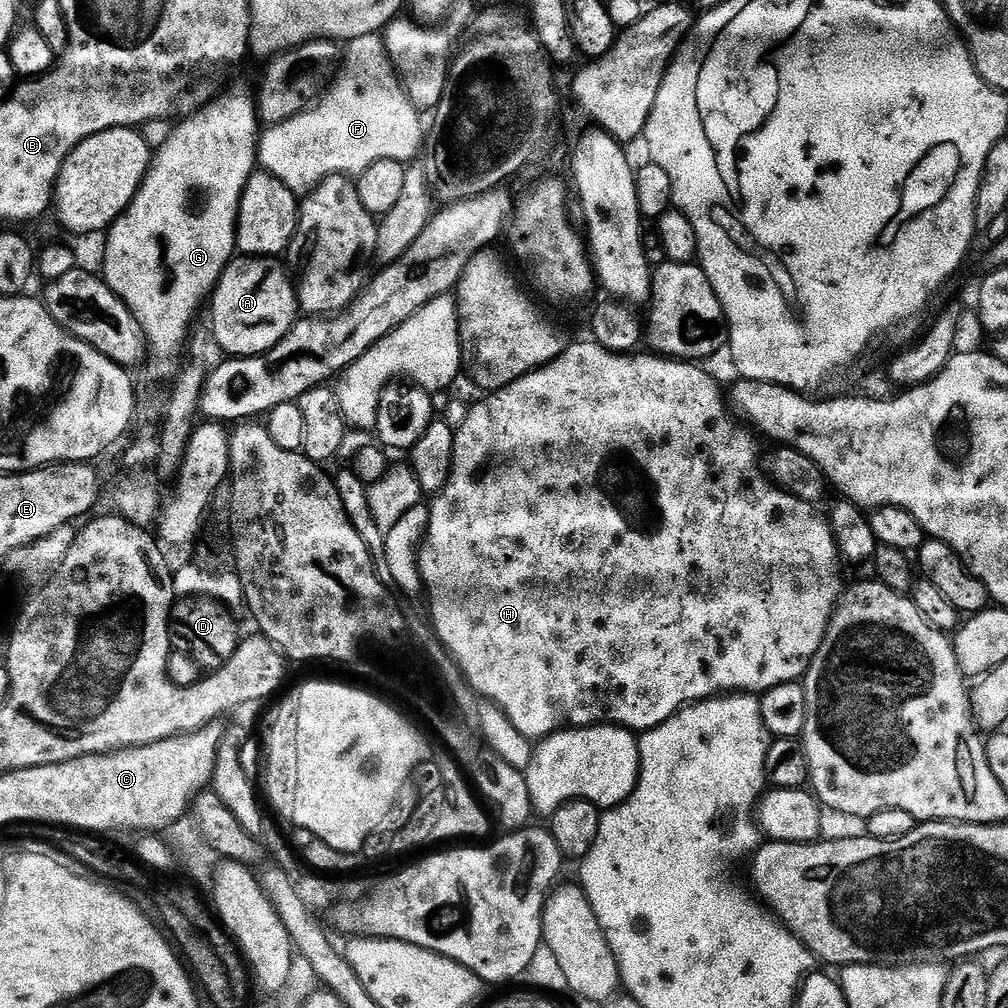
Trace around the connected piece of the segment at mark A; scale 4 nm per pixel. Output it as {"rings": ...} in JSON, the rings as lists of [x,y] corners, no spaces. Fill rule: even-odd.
{"rings":[[[243,254],[228,261],[210,297],[212,336],[221,353],[232,358],[260,356],[269,352],[296,323],[294,280],[284,273],[280,262],[276,258]]]}

